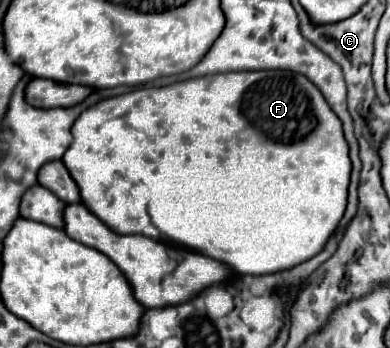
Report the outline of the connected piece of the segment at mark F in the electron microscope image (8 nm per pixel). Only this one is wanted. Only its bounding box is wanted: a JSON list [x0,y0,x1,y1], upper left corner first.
[62,71,352,275]

